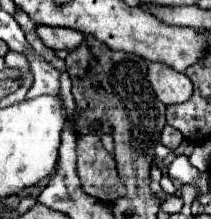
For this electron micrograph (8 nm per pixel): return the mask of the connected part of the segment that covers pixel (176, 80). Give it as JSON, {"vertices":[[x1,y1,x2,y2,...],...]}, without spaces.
{"vertices":[[149,63,147,79,159,101,165,105,185,103,193,93,193,83,185,73,171,69,165,63]]}

